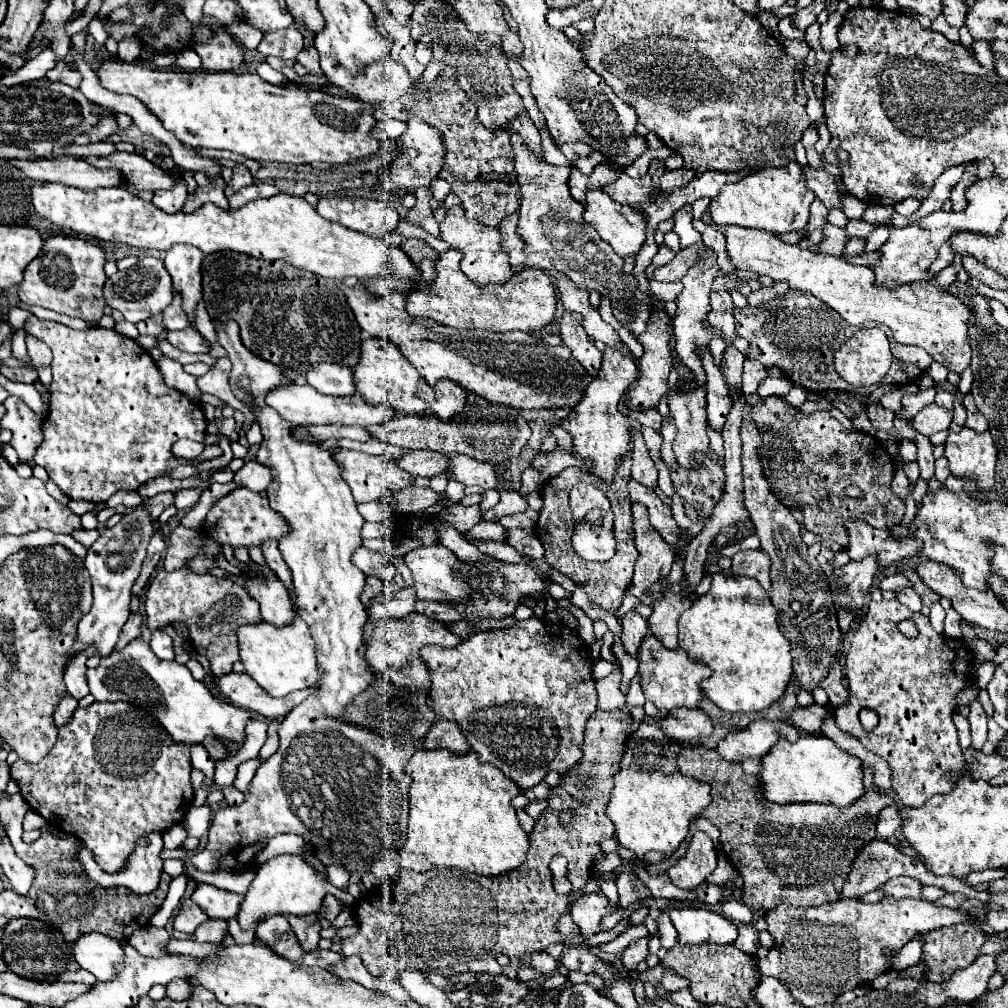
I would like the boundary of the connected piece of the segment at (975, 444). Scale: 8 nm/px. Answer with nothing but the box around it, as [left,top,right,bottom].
[944,427,998,491]

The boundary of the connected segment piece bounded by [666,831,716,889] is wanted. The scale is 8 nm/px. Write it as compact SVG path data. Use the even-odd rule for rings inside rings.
M694 833L694 839L682 859L678 859L666 873L680 889L696 889L716 869L716 851L706 833Z

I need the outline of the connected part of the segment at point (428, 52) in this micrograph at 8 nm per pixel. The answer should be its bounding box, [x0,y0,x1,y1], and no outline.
[416,34,433,65]

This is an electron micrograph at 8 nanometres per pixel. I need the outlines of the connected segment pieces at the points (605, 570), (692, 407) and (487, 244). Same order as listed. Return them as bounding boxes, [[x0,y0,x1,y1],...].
[[536,455,638,619],[668,387,708,467],[440,207,514,285]]

